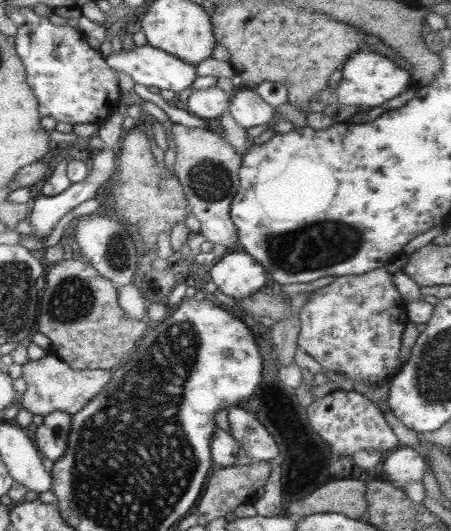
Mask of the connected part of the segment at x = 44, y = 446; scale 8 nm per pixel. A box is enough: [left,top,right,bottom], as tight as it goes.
[35,411,72,461]

